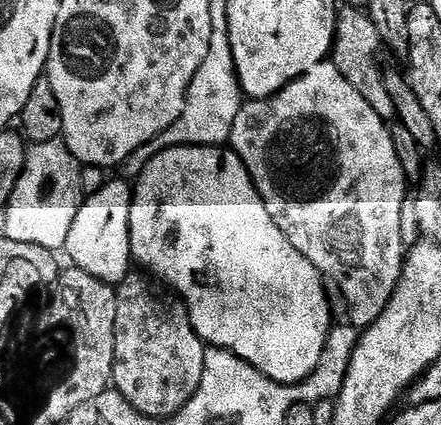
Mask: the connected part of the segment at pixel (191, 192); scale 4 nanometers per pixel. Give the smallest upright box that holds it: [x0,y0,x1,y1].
[131,147,335,385]

